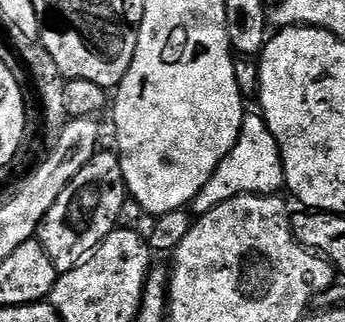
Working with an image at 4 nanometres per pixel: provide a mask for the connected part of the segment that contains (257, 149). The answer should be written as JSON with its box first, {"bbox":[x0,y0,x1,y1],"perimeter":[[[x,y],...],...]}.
{"bbox":[192,112,286,216],"perimeter":[[[250,112],[242,119],[240,136],[236,140],[232,152],[228,152],[228,156],[224,156],[224,160],[220,160],[220,164],[216,168],[216,172],[212,172],[208,184],[204,184],[202,191],[194,198],[192,210],[195,210],[195,215],[201,216],[212,212],[212,208],[216,208],[236,196],[278,194],[285,185],[286,177],[282,167],[280,148],[276,144],[276,136],[272,136],[261,113]]]}

